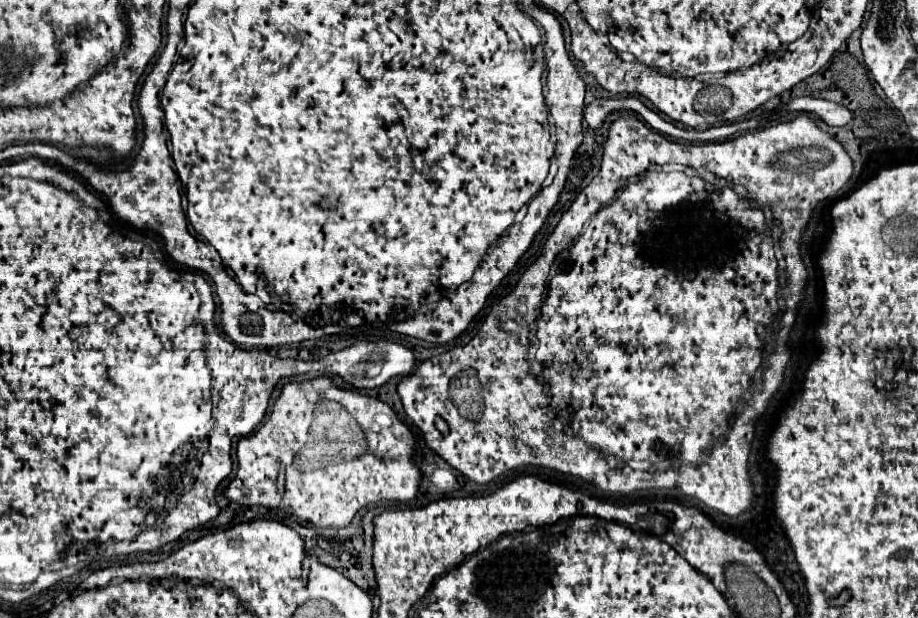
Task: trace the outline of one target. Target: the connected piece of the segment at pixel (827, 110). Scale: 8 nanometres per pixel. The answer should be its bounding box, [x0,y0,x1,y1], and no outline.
[788,96,852,126]

